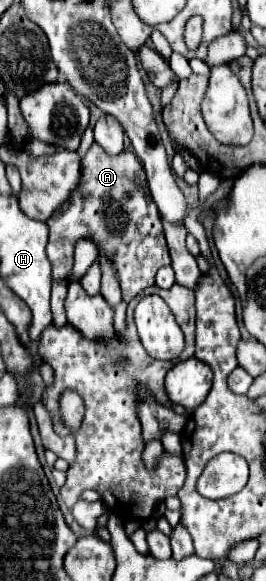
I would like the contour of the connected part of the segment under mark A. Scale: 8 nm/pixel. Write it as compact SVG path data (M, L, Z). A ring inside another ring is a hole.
M98 143L84 155L84 177L80 179L76 193L52 213L46 221L50 229L48 239L48 259L52 261L52 279L58 283L80 281L72 275L74 267L74 245L78 239L90 237L98 243L98 253L110 257L116 267L122 301L130 303L140 291L154 285L156 271L170 265L170 255L164 239L164 227L160 215L152 215L148 209L148 183L142 165L130 151L120 153L120 157L108 157ZM60 233L64 233L64 245L60 245ZM110 239L110 241L104 241ZM64 257L66 261L60 261Z

